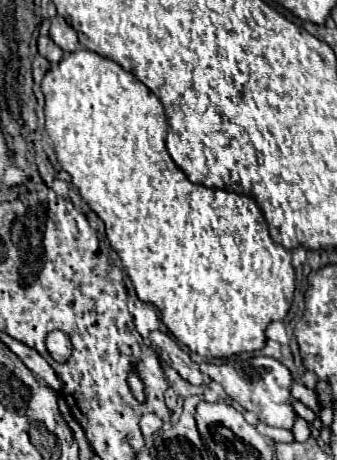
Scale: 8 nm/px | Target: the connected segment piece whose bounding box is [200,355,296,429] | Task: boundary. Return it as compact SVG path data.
M262 355L252 357L252 377L248 377L240 365L230 365L230 363L222 363L222 365L202 363L200 371L204 375L208 375L210 379L218 381L236 403L240 403L246 411L256 413L264 423L268 423L272 427L292 429L292 423L296 417L292 411L294 399L290 397L292 377L290 377L290 371L280 361L276 361L272 357L262 357Z

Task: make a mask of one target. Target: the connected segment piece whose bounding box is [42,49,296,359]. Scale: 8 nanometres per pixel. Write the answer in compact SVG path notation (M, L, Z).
M78 49L74 53L68 53L58 63L56 73L48 71L42 79L42 93L44 93L45 98L45 129L48 131L50 139L52 139L58 163L66 173L70 173L72 185L80 191L82 199L104 221L106 237L108 237L110 245L116 249L116 253L120 255L122 265L124 265L124 269L126 269L126 273L128 273L128 277L130 277L130 281L136 289L138 299L156 305L162 313L162 321L168 327L168 331L178 341L188 345L190 351L194 351L202 357L224 359L224 357L232 357L232 355L240 355L240 353L260 351L266 343L264 331L266 331L268 323L284 319L290 305L292 305L296 275L294 275L290 251L286 247L282 247L280 243L272 241L266 219L264 219L260 207L256 205L256 201L248 195L238 195L238 193L230 193L230 191L224 191L224 189L208 189L204 185L196 185L196 183L188 181L188 177L178 169L178 165L172 161L172 157L166 151L168 121L166 121L162 103L158 101L158 97L144 83L140 83L132 73L124 71L114 61L104 59L98 53L92 53L92 51L86 51L86 49Z

